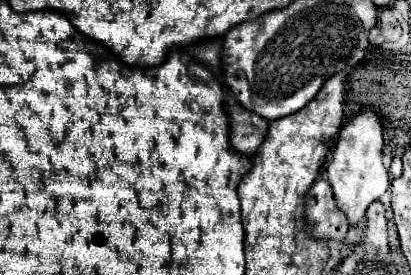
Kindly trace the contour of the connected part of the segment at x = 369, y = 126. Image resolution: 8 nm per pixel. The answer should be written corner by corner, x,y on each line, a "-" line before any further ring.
362,111
340,131
334,155
328,163
328,181
334,191
338,209
348,217
350,227
356,227
364,217
372,201
380,199
390,185
386,167
382,165
382,123
374,111

